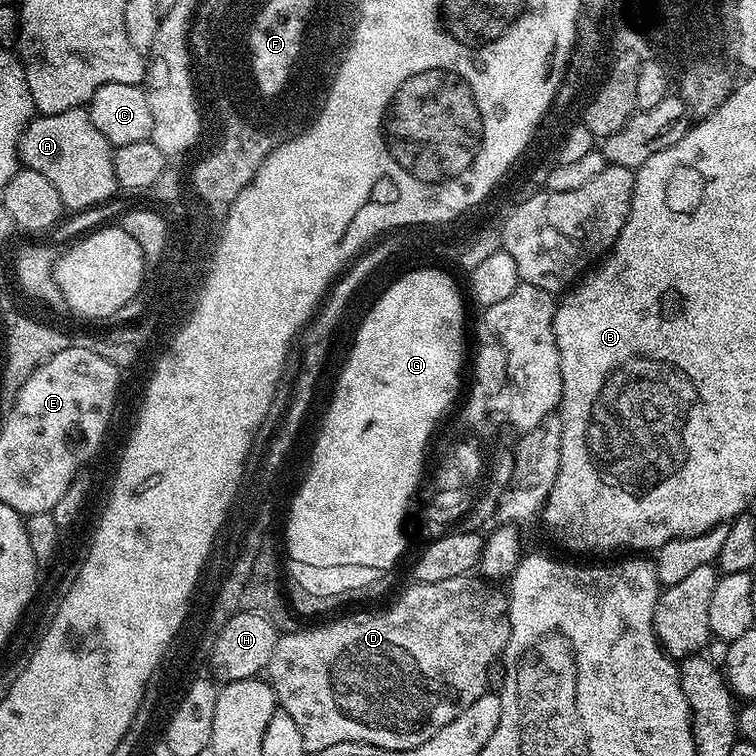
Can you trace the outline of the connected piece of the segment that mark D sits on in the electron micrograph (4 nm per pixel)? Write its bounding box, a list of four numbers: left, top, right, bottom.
[266,574,510,754]

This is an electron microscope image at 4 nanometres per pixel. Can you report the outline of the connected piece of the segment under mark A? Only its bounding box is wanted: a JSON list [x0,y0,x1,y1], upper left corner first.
[20,107,118,209]

